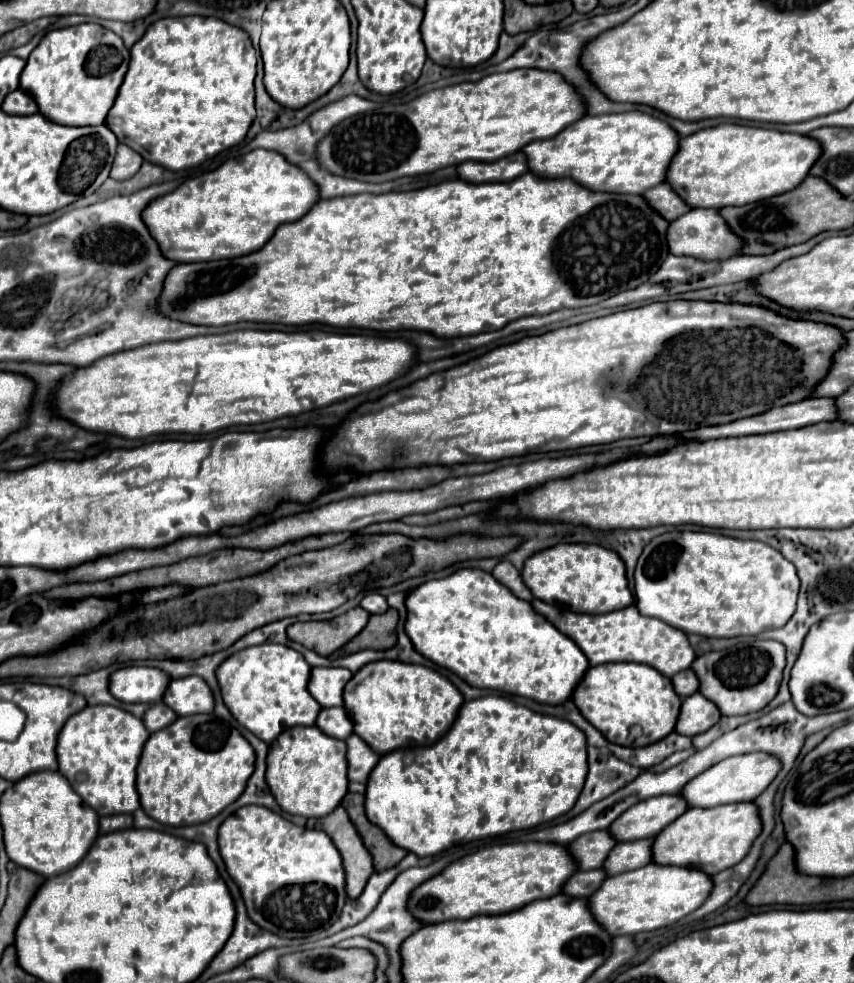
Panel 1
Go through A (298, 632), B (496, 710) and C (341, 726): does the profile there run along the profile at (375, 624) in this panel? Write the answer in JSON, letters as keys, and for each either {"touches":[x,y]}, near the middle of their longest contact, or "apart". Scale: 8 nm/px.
{"A":{"touches":[358,633]},"B":"apart","C":"apart"}

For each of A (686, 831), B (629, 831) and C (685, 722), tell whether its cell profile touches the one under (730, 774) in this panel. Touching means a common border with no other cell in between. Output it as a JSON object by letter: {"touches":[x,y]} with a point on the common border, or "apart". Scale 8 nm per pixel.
{"A":{"touches":[720,804]},"B":{"touches":[684,799]},"C":"apart"}

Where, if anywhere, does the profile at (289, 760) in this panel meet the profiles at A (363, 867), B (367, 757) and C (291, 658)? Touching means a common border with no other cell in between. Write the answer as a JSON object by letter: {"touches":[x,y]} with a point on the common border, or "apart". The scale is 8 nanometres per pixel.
{"A":{"touches":[330,812]},"B":{"touches":[345,761]},"C":{"touches":[290,727]}}

